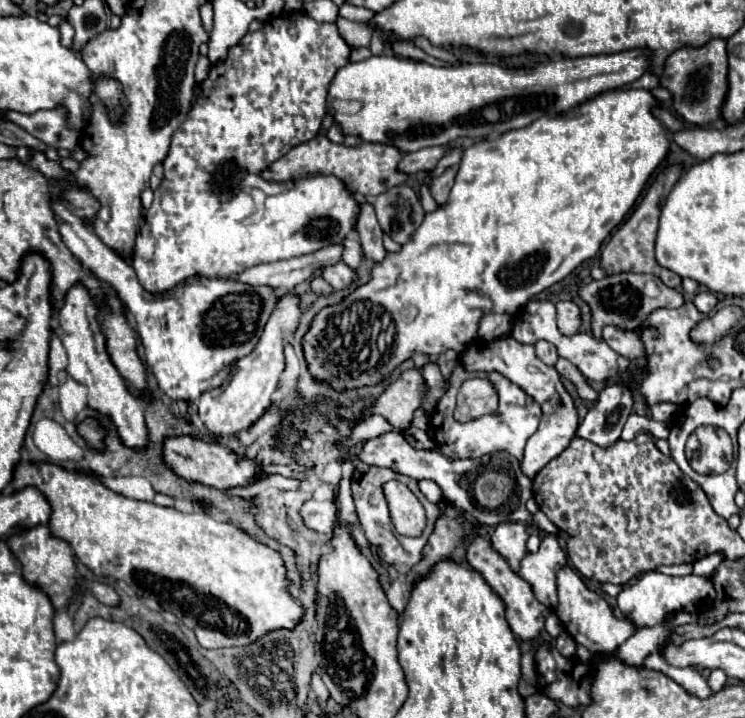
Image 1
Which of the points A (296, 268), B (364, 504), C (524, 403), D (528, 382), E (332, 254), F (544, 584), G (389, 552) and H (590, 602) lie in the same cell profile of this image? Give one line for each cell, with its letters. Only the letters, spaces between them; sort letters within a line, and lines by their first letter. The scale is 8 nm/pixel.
A E
B G
C
D
F
H

